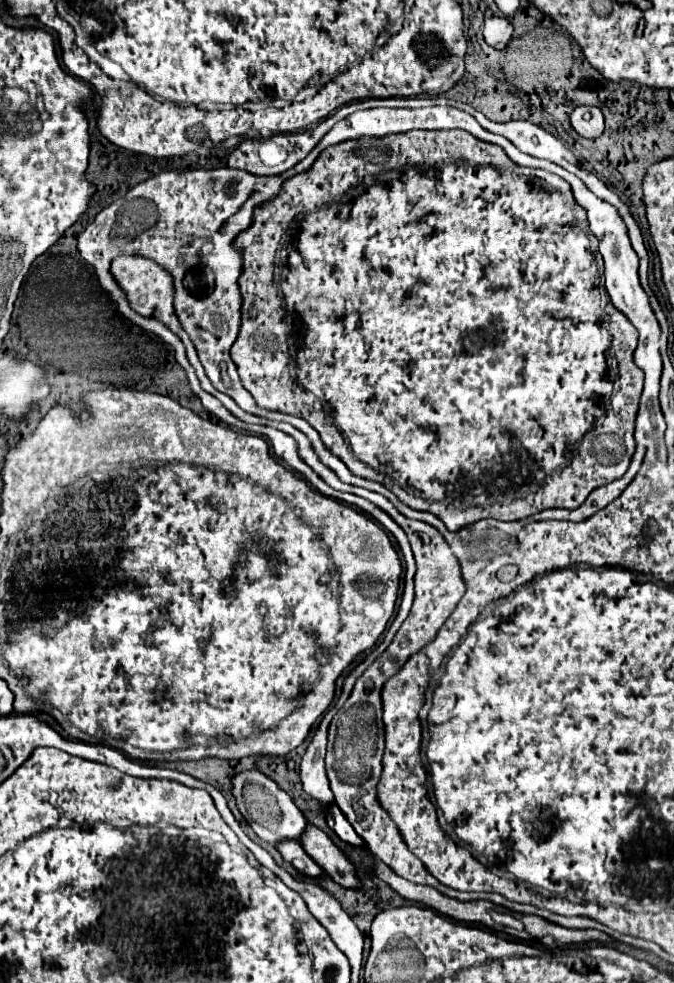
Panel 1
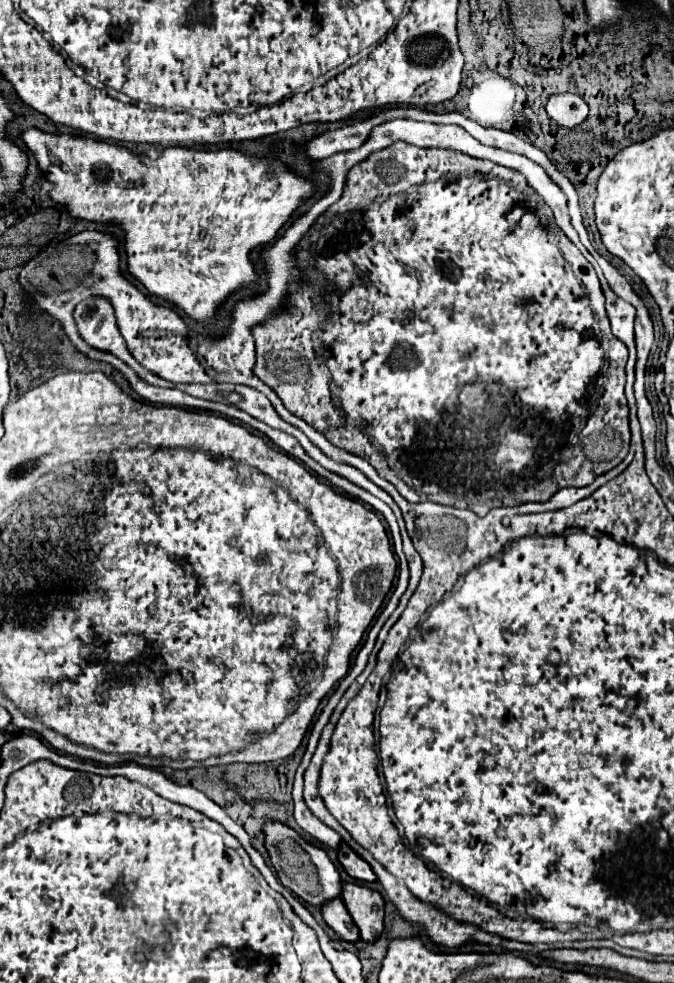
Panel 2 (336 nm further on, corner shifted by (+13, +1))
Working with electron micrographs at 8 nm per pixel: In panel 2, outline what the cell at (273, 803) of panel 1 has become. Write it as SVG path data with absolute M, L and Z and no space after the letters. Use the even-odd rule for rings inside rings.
M278 820L266 822L262 832L264 832L264 848L270 856L272 868L276 870L280 882L286 888L290 888L298 898L314 906L320 906L322 902L340 896L340 874L322 848L306 842L296 830Z

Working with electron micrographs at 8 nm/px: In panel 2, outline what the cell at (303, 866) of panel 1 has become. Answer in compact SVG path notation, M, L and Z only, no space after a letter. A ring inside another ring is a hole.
M332 898L332 900L326 900L322 906L320 906L320 912L324 916L324 922L338 934L342 936L342 940L350 940L350 942L356 942L358 940L358 930L356 930L356 924L352 922L346 906L342 900L338 898Z

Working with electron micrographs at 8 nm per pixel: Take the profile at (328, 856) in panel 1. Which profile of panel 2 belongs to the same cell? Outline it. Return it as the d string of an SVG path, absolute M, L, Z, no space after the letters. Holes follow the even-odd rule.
M342 882L342 900L360 930L362 940L376 940L384 928L384 900L382 896L368 888L350 882Z

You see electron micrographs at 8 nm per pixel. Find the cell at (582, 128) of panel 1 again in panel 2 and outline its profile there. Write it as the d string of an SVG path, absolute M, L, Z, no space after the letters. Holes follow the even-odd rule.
M554 94L546 104L546 112L558 126L574 128L586 120L588 104L578 94Z

